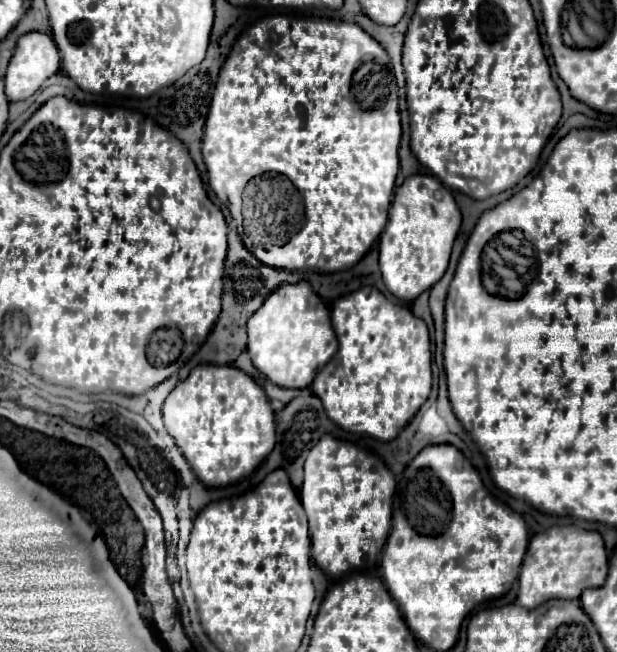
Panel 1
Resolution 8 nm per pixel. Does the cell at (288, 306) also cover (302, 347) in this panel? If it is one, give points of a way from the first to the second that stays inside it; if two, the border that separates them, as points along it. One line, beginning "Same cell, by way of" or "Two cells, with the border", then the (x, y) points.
Same cell, by way of (299, 335)

